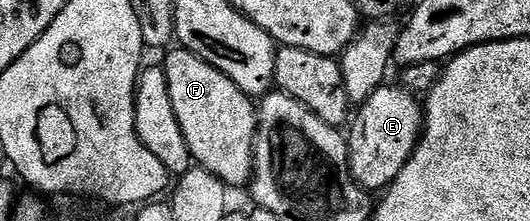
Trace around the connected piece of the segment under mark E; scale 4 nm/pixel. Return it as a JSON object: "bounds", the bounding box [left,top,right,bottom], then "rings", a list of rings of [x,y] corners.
{"bounds":[347,87,423,194],"rings":[[[389,87],[377,88],[360,104],[347,132],[349,169],[353,180],[370,194],[377,194],[388,188],[399,170],[407,166],[417,141],[421,138],[423,127],[422,101],[406,88]]]}

